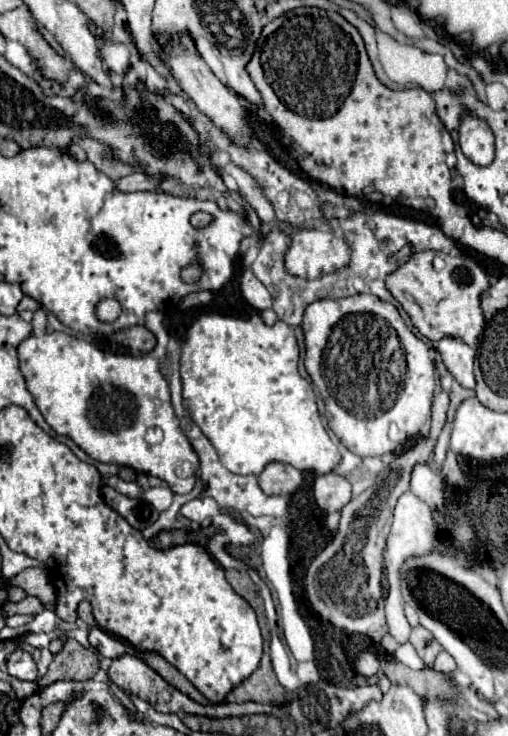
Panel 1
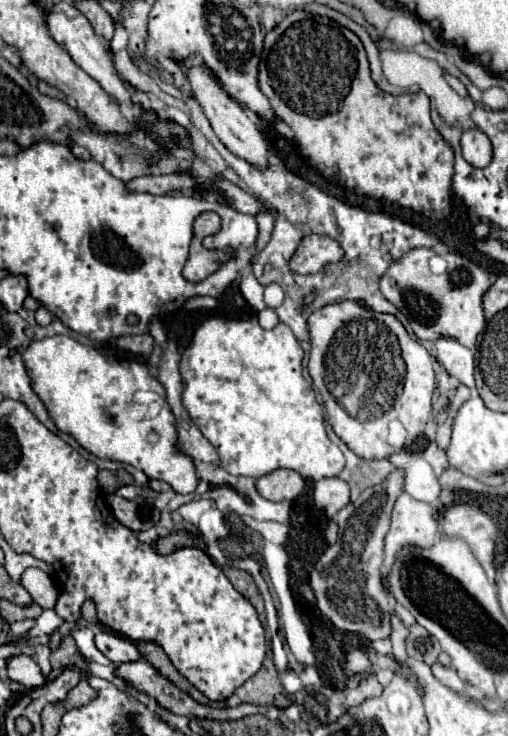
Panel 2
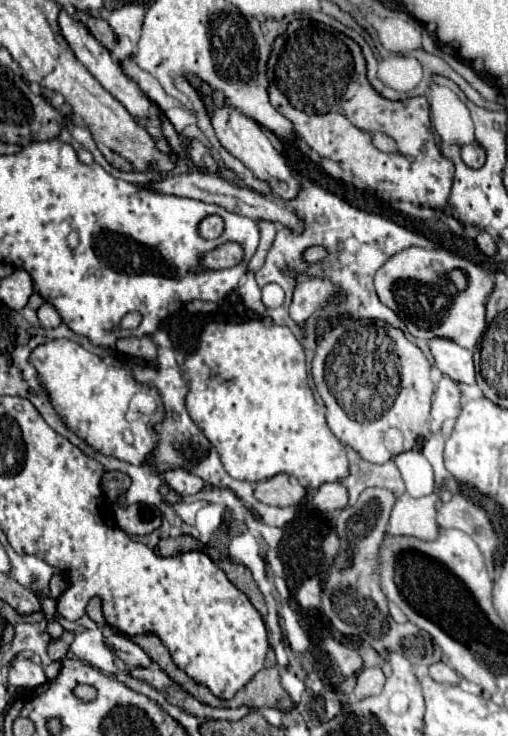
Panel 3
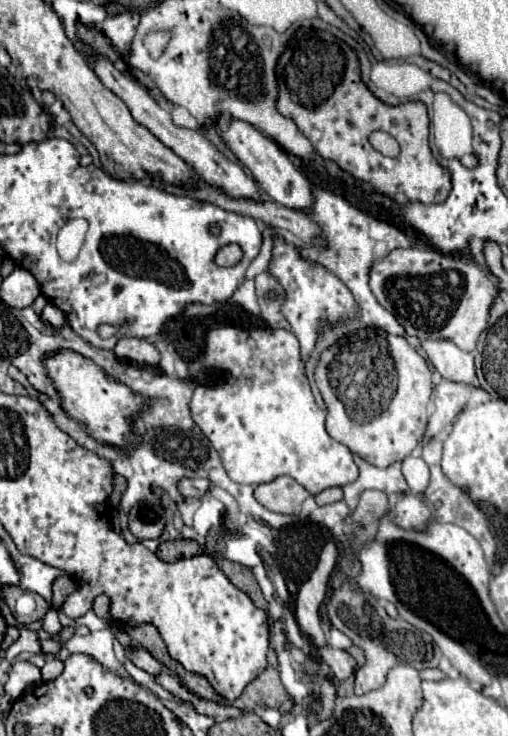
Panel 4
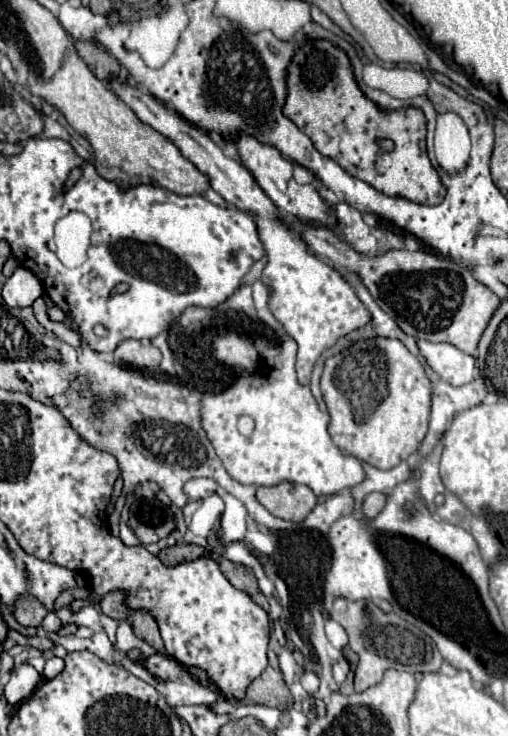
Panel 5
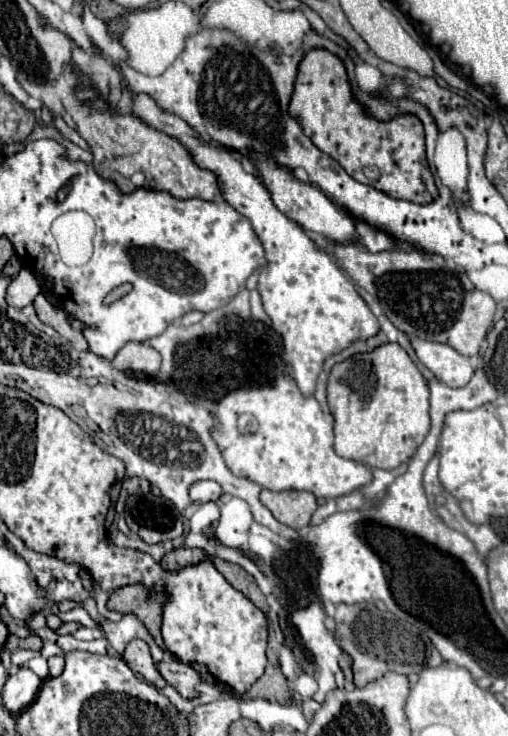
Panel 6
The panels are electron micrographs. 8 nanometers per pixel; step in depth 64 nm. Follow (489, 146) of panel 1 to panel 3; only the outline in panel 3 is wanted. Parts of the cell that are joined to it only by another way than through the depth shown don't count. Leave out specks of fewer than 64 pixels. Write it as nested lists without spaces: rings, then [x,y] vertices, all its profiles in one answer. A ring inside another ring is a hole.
[[[476,142],[468,144],[468,148],[462,148],[462,160],[470,168],[482,168],[484,160],[486,160],[484,148],[480,148],[480,144],[476,144]]]

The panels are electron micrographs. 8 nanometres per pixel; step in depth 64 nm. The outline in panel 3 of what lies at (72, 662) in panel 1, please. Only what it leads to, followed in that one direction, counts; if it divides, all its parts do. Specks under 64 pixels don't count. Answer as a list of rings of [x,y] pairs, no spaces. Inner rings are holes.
[[[64,632],[58,640],[50,640],[48,644],[48,656],[52,662],[62,662],[66,652],[70,650],[70,644],[74,640],[74,632]]]

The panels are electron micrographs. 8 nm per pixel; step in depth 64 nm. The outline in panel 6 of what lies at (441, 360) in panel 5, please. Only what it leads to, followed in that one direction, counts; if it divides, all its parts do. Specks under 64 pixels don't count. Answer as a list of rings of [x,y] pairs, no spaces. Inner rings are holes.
[[[412,338],[412,346],[414,346],[420,362],[426,368],[430,368],[434,372],[434,376],[448,386],[464,386],[474,376],[470,358],[462,356],[448,344]]]

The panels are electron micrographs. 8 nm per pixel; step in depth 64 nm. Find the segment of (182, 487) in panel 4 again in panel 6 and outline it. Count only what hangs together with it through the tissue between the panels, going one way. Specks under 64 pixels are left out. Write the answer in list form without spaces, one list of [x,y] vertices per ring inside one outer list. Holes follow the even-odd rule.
[[[200,480],[196,484],[192,484],[190,488],[190,498],[194,502],[208,502],[208,500],[216,500],[222,496],[222,488],[220,484],[212,482],[212,480]]]

